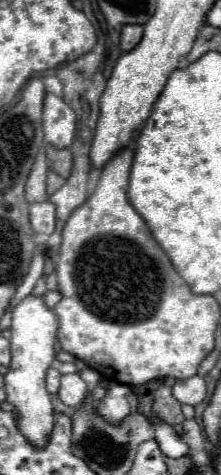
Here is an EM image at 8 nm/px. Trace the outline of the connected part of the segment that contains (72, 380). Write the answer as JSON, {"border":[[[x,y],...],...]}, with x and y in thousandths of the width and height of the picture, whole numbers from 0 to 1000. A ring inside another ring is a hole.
{"border":[[[303,787],[276,796],[276,813],[267,813],[258,834],[303,855],[357,855],[385,842],[385,825],[394,825],[394,813],[367,800],[367,792],[357,787]]]}

